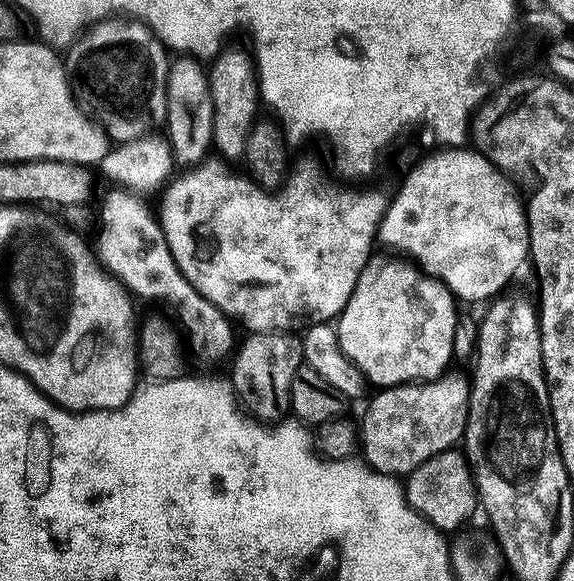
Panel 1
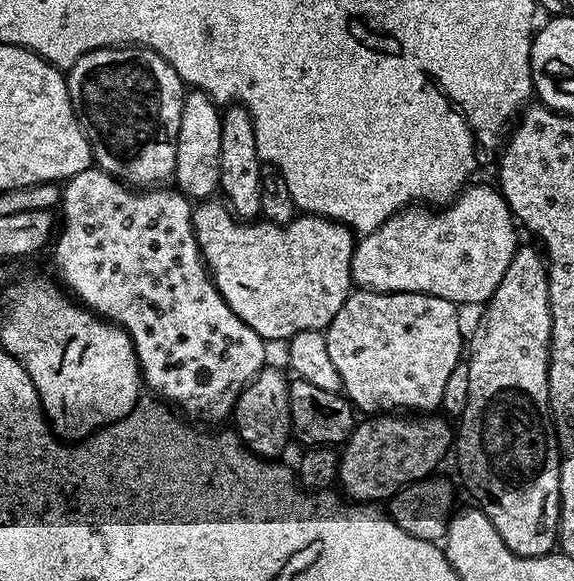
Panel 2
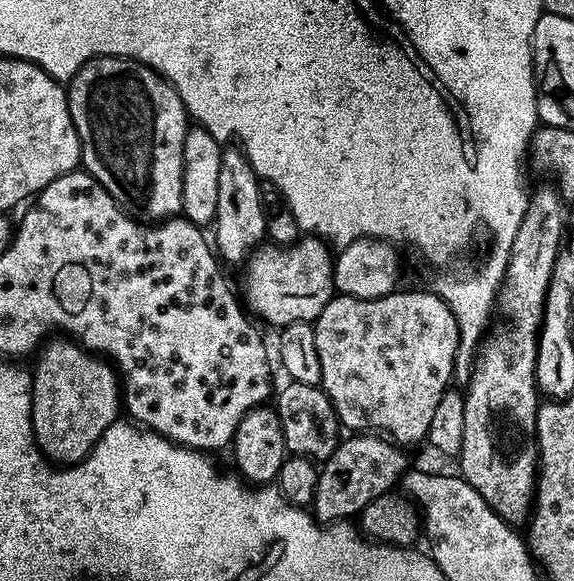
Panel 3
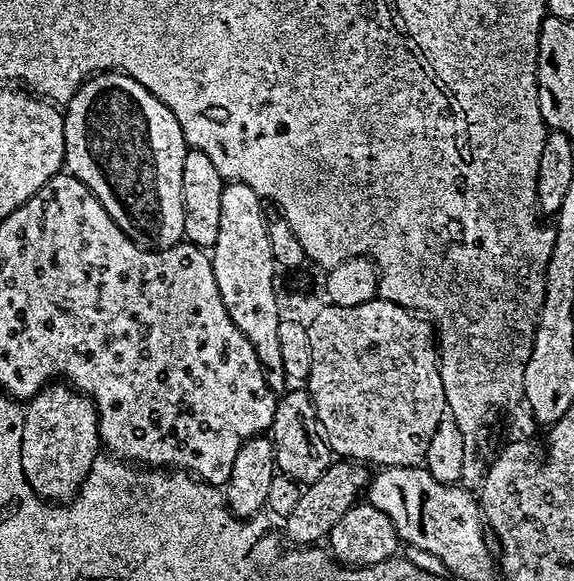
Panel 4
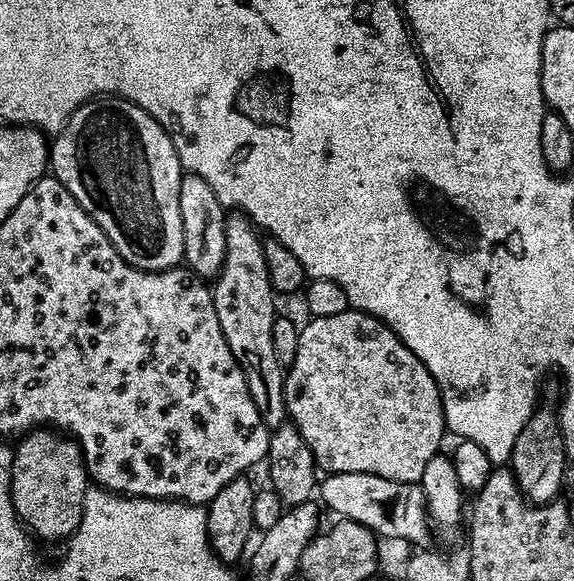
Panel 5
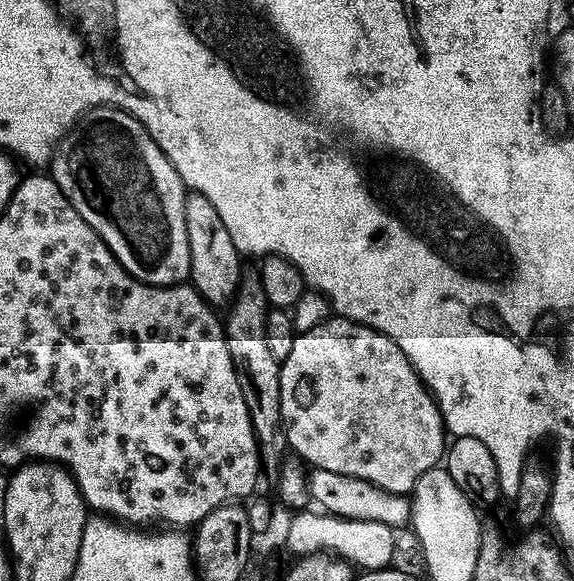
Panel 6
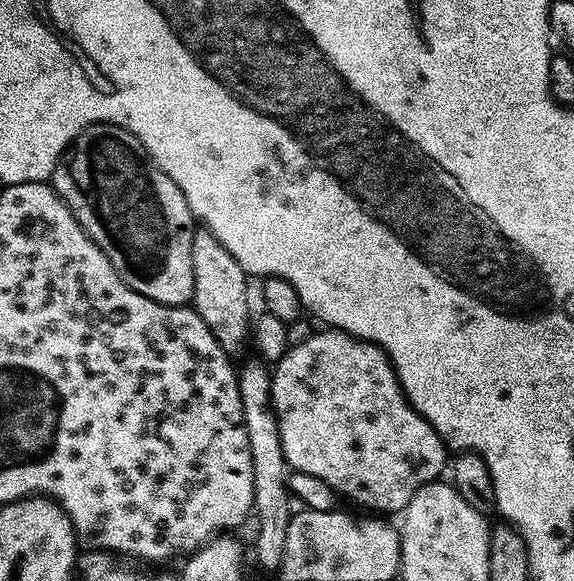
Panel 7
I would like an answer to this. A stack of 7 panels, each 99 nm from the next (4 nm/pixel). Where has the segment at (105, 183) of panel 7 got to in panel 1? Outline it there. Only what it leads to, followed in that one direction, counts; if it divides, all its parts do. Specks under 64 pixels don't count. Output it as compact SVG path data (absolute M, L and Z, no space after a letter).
M109 18L87 29L67 52L66 71L72 96L84 112L95 114L96 123L109 141L117 145L131 144L133 140L142 140L159 133L156 131L159 128L161 131L167 125L170 56L148 25L134 18Z

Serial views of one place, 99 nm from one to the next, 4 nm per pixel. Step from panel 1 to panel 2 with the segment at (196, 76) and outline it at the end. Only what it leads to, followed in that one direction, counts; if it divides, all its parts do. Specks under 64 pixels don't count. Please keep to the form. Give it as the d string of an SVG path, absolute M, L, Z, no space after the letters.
M199 90L189 91L185 95L176 139L174 181L176 180L175 187L179 191L196 202L211 197L220 187L221 119L221 109L212 97Z

